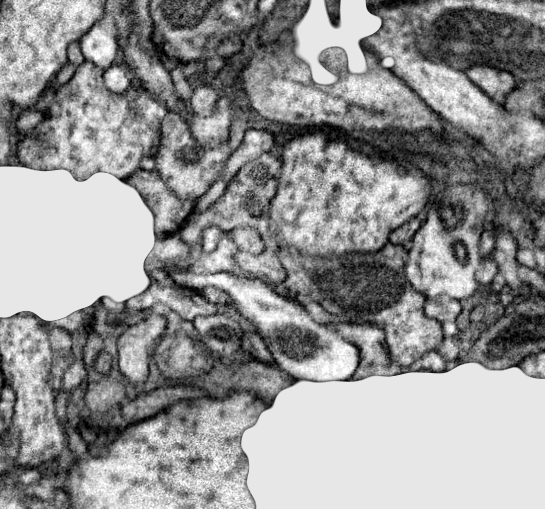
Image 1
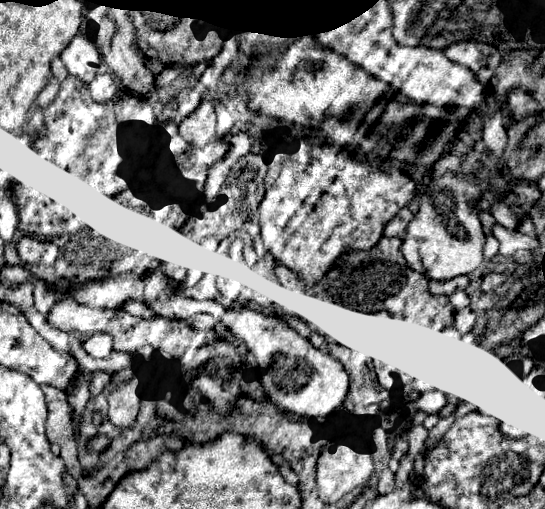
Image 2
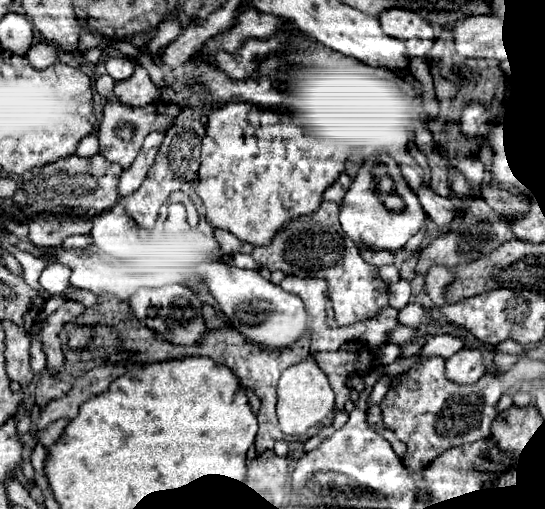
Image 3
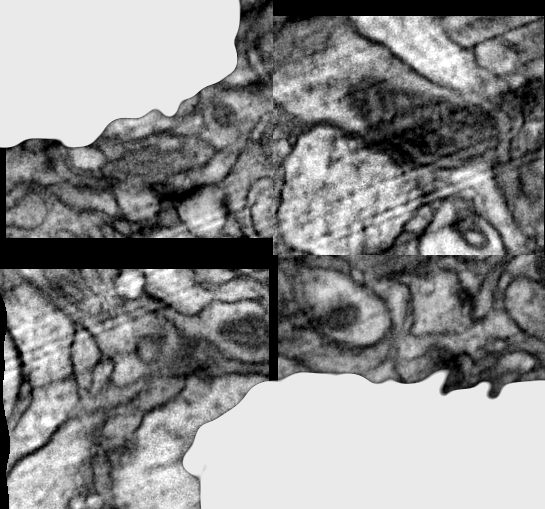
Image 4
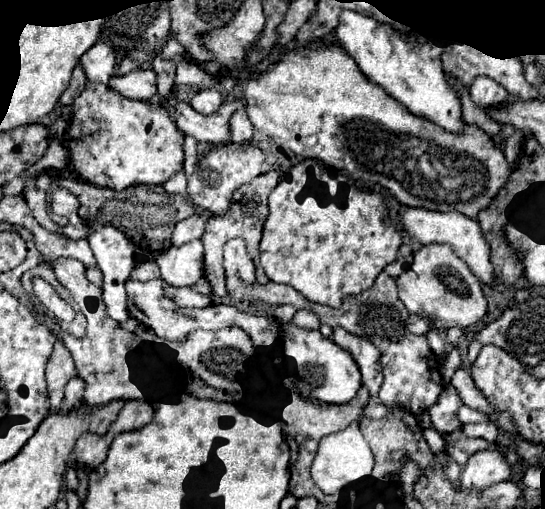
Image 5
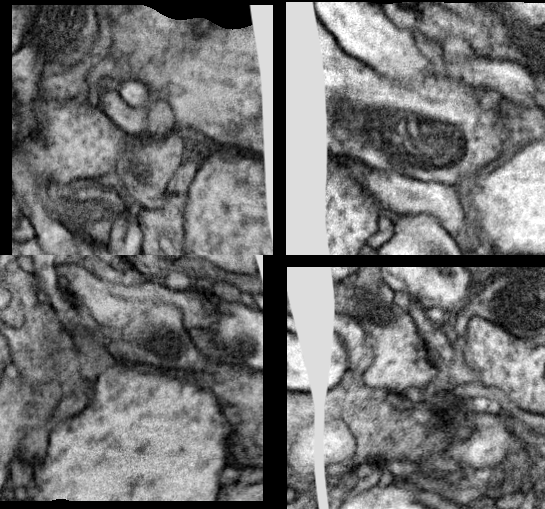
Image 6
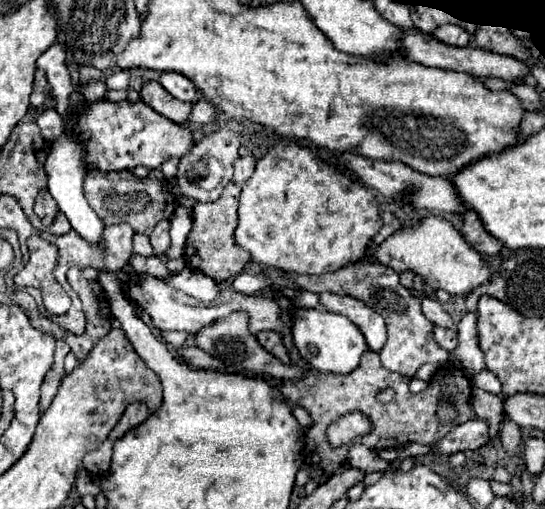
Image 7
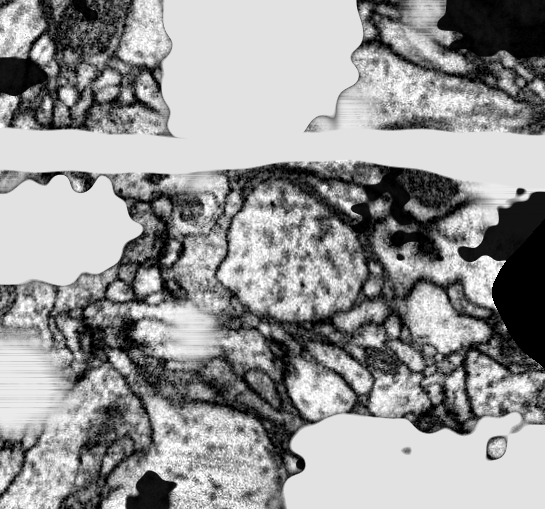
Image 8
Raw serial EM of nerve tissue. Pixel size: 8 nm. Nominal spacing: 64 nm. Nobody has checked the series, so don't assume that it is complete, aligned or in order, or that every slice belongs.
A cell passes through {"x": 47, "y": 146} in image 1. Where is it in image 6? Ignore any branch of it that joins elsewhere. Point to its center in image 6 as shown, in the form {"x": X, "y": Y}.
{"x": 64, "y": 141}

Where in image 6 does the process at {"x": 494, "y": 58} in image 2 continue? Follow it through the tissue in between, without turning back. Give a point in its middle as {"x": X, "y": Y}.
{"x": 457, "y": 48}

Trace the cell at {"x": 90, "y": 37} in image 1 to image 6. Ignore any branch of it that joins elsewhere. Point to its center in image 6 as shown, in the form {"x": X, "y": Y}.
{"x": 21, "y": 65}

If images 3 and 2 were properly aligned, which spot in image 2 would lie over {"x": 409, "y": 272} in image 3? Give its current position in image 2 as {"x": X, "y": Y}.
{"x": 477, "y": 293}

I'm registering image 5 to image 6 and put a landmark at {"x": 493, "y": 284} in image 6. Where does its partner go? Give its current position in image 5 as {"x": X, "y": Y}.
{"x": 512, "y": 311}

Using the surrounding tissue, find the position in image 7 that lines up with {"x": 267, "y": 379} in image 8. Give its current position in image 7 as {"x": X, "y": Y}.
{"x": 281, "y": 336}

